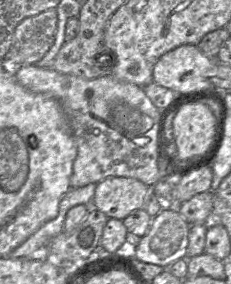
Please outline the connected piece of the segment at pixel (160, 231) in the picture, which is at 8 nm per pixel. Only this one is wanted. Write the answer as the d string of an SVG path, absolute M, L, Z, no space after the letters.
M177 206L163 207L152 218L147 233L140 239L135 257L161 267L186 258L190 226Z

